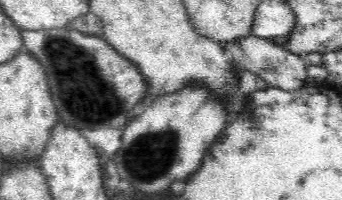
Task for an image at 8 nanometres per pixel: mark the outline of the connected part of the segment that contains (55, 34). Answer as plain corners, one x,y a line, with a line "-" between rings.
42,29
20,30
23,48
33,55
46,71
52,103
59,119
78,130
106,127
125,127
124,115
147,95
147,81
129,59
116,52
98,34
86,35
79,31

